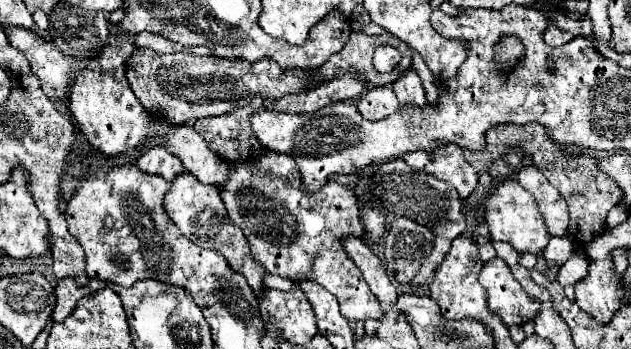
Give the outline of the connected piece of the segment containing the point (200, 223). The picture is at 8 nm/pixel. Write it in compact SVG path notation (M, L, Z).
M185 171L173 181L169 193L165 195L163 205L165 205L167 215L175 221L175 225L181 229L181 233L187 239L191 239L195 245L199 245L203 249L213 249L213 251L223 253L223 257L227 259L231 269L235 269L237 273L241 273L247 279L255 297L259 297L259 299L263 297L263 293L265 293L263 277L267 271L257 261L253 261L253 257L249 253L249 243L243 237L241 229L231 225L231 219L227 217L227 211L225 211L225 205L221 201L217 185L205 185L195 175Z

